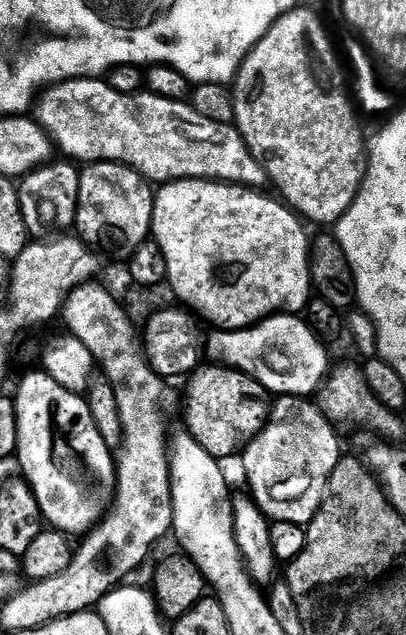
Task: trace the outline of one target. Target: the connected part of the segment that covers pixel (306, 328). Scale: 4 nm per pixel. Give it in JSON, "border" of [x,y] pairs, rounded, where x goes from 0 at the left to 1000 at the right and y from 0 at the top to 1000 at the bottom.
{"border":[[[675,494],[611,518],[537,518],[512,537],[520,567],[544,569],[626,594],[680,625],[759,625],[791,611],[813,584],[800,546],[764,509],[727,494]]]}

